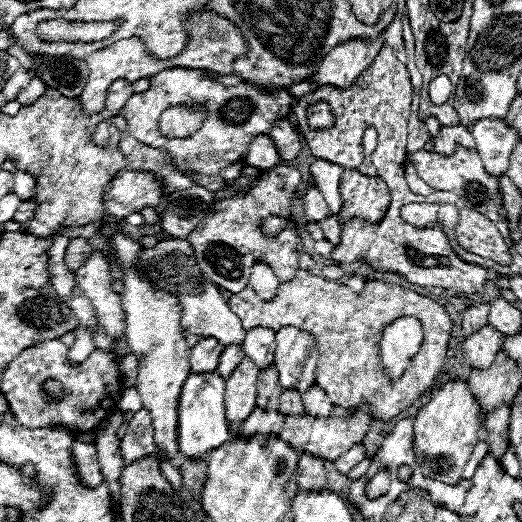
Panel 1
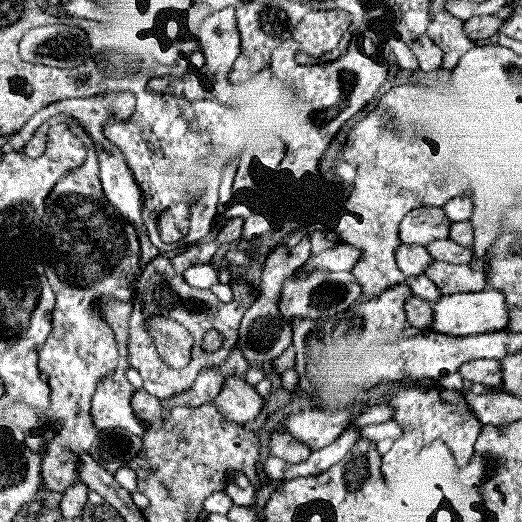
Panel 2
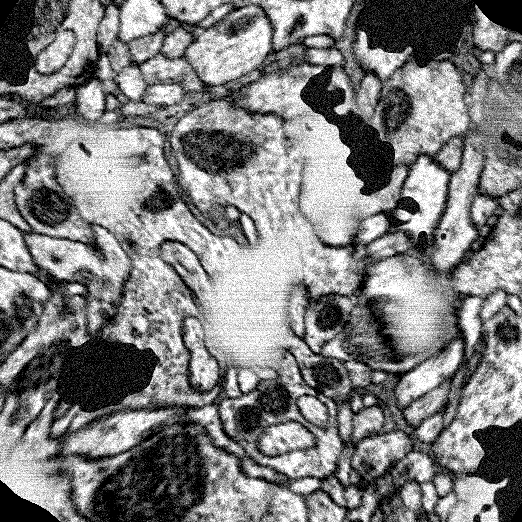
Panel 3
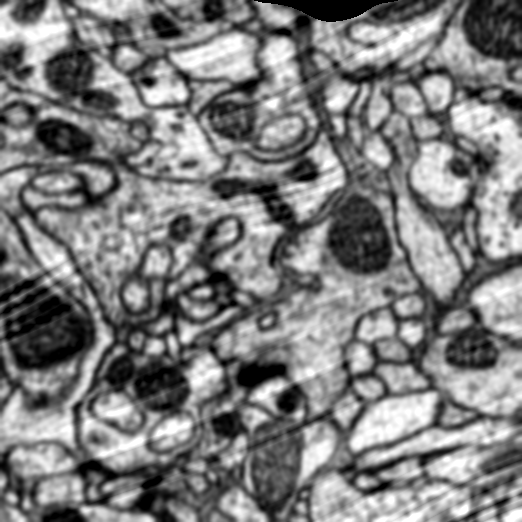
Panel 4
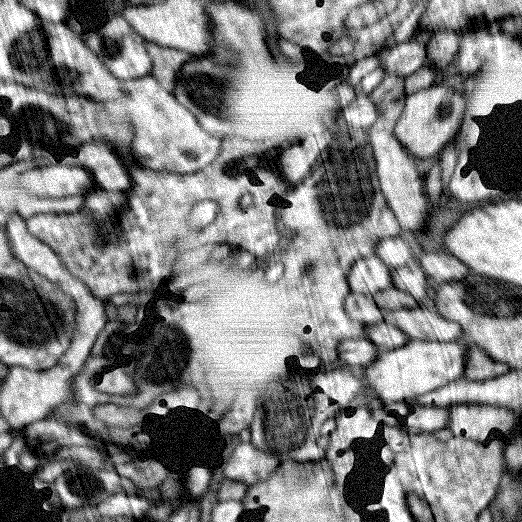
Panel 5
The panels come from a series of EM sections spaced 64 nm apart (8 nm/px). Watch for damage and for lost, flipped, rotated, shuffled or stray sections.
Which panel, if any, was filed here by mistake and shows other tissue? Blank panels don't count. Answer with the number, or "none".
none

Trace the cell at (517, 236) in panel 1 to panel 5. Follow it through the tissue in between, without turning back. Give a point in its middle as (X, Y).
(166, 60)

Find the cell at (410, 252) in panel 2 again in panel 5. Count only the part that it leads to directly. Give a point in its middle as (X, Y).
(362, 308)

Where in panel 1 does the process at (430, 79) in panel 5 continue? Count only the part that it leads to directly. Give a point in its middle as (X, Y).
(498, 429)

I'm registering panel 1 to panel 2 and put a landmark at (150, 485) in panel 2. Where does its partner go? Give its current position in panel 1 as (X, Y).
(32, 114)

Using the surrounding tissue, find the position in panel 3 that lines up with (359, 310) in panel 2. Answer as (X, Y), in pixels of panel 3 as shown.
(360, 298)

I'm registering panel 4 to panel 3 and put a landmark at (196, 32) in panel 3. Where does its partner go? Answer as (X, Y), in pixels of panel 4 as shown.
(449, 138)

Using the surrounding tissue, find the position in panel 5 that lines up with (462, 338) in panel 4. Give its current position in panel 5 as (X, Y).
(474, 285)

